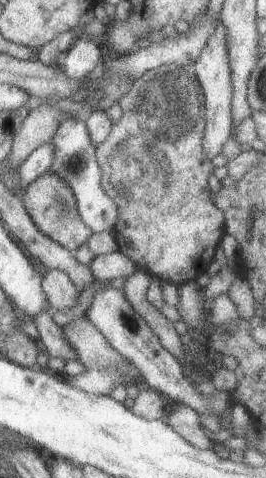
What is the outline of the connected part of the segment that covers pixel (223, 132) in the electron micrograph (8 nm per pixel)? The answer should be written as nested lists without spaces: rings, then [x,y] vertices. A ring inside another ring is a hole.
[[[217,20],[214,32],[210,34],[210,38],[206,40],[205,46],[202,48],[198,58],[194,60],[189,67],[189,70],[194,74],[198,80],[199,86],[203,95],[204,108],[204,127],[201,139],[202,154],[206,156],[209,161],[221,152],[224,142],[231,138],[230,120],[230,98],[231,98],[231,82],[230,82],[230,68],[228,58],[226,58],[226,34],[222,28],[222,24]]]

